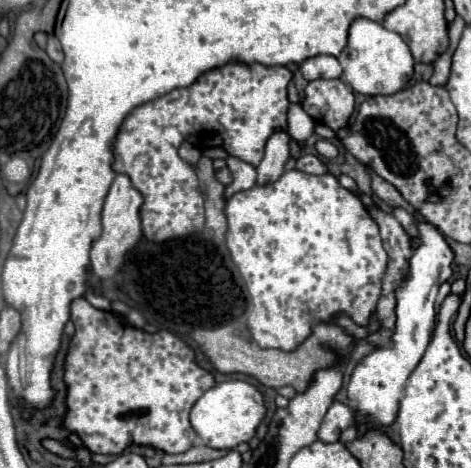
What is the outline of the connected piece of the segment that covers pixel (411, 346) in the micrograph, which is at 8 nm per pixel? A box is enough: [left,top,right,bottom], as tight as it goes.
[347,224,453,426]

